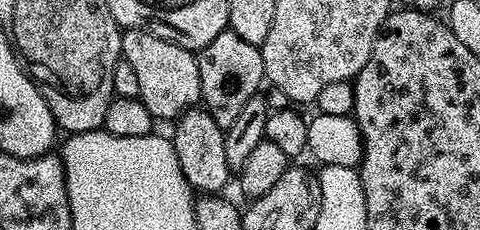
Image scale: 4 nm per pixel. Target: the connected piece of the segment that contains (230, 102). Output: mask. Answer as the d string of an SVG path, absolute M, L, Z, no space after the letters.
M228 29L217 33L217 37L209 41L209 45L201 48L197 58L201 73L202 106L212 115L217 125L226 129L229 125L233 125L233 120L240 115L245 101L260 94L264 86L263 58L259 47L245 41L245 37L237 37L235 31Z

